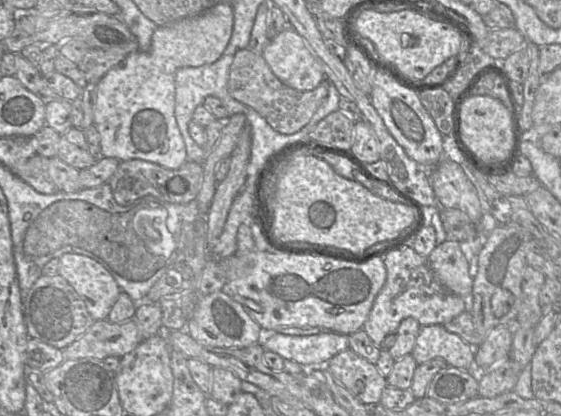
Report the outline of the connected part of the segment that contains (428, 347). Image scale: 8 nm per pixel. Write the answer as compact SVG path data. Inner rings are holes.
M428 325L421 327L411 355L418 365L434 358L442 358L448 366L470 370L474 364L475 348L457 334L447 331L443 325Z

